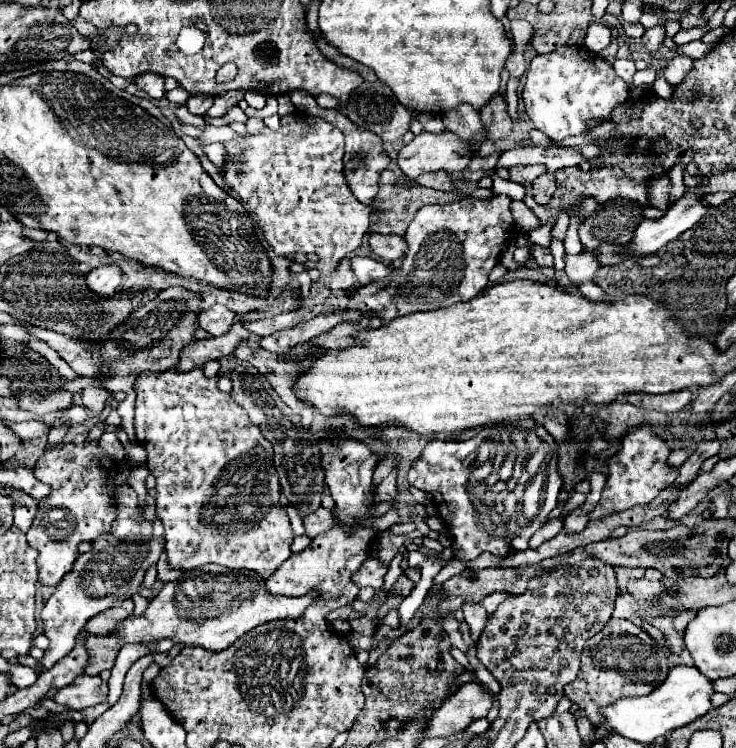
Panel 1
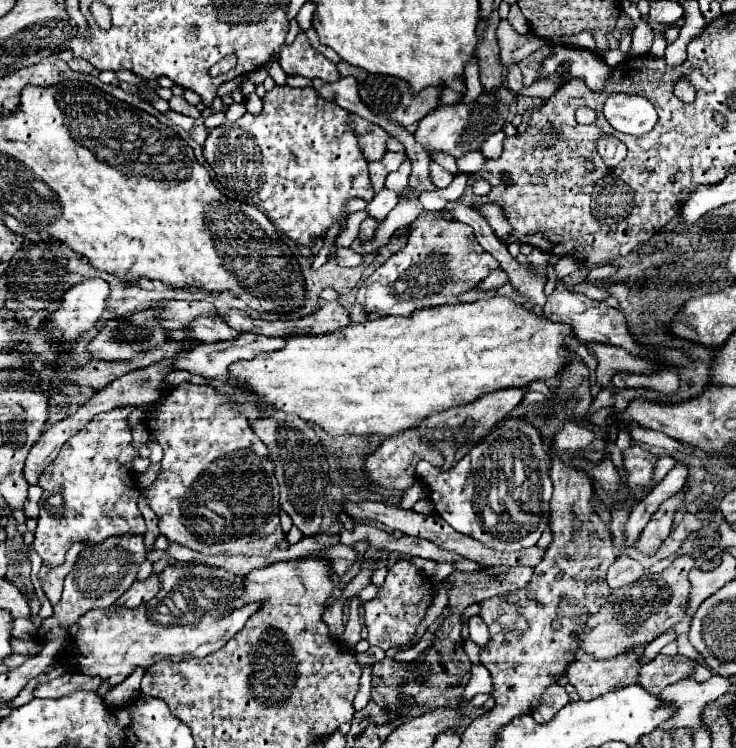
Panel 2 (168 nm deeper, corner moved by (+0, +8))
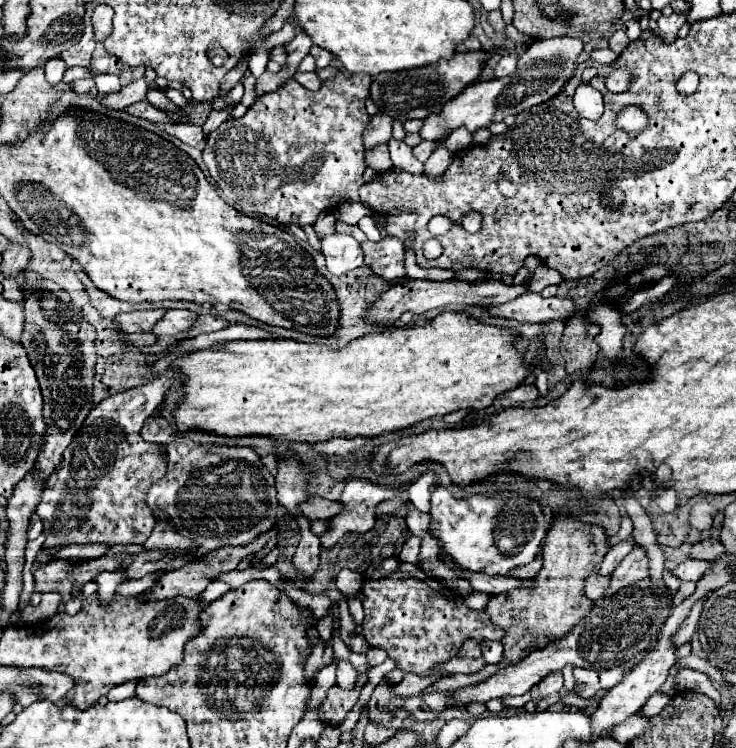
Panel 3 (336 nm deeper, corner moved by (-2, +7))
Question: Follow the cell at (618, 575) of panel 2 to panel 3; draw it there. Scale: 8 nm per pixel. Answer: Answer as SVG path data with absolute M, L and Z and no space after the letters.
M590 575L590 581L586 583L586 593L588 597L592 597L594 601L600 601L606 597L608 589L612 583L612 575Z

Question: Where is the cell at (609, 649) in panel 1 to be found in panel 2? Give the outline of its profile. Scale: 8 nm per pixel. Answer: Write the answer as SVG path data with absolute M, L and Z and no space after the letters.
M638 650L614 656L610 660L596 660L588 654L580 654L566 670L570 686L582 700L598 698L610 690L624 688L638 682Z

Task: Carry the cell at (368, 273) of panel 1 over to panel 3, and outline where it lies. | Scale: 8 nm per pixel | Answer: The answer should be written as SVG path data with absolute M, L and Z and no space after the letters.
M336 233L320 239L320 245L326 257L326 267L332 275L344 275L356 267L362 267L362 249L354 237Z

